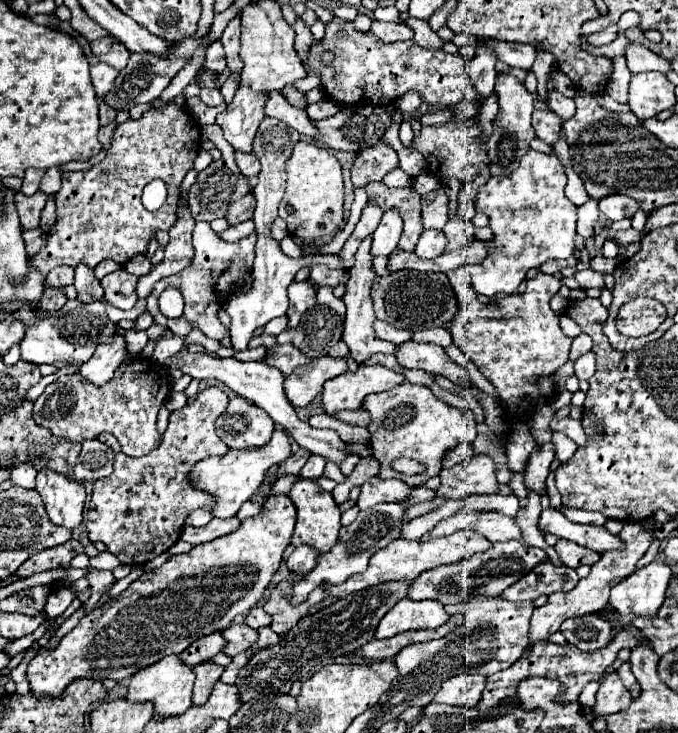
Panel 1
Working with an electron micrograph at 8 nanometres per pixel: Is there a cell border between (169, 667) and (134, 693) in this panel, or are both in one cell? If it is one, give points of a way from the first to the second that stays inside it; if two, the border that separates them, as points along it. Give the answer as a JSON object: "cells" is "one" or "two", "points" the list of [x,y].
{"cells":"one","points":[[154,687]]}

